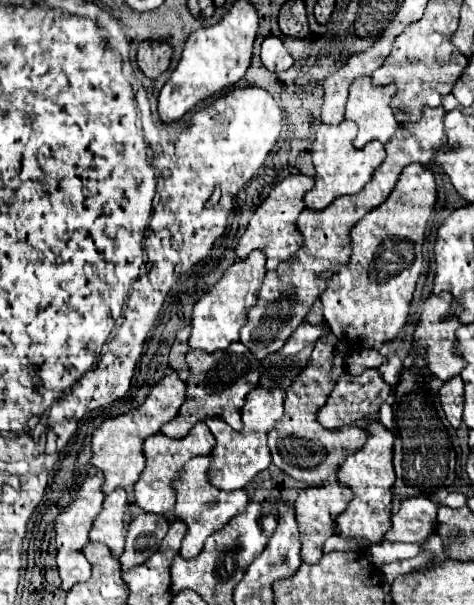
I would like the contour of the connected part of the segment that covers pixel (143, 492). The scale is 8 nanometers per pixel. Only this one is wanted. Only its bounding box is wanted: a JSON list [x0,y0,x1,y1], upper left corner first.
[134,420,216,514]

